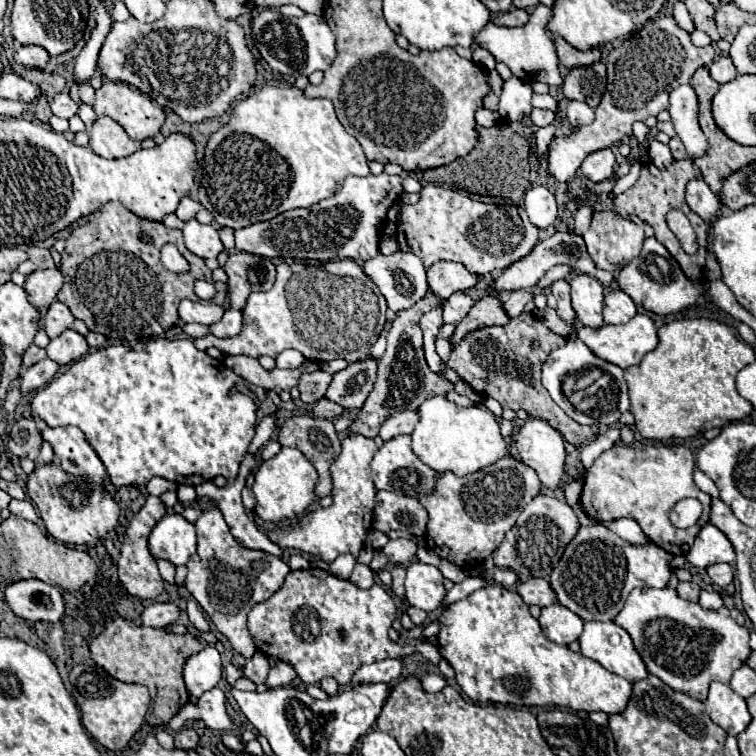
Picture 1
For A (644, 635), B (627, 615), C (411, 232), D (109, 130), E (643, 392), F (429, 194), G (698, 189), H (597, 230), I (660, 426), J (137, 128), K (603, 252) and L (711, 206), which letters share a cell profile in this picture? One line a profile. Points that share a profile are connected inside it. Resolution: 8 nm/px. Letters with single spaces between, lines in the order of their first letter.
A B
C F
D
E I
G L
H K
J

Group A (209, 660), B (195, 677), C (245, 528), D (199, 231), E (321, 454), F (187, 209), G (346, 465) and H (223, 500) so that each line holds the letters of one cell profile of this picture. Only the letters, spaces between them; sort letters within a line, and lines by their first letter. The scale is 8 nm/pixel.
A B
C H
D
E
F
G

